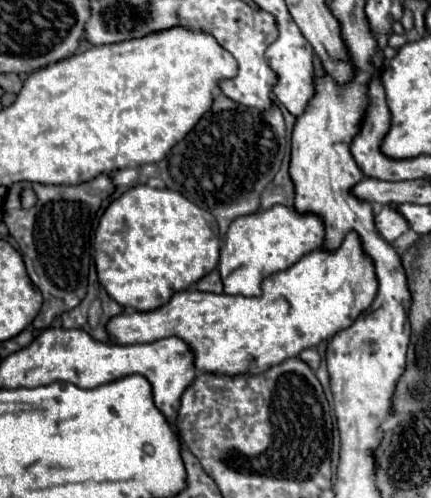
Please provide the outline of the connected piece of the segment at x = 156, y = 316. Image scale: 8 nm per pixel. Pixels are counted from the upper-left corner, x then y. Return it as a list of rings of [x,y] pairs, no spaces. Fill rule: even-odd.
[[[349,233],[343,245],[335,253],[311,251],[303,259],[299,259],[293,267],[279,271],[263,281],[263,295],[259,297],[243,297],[243,295],[215,295],[201,293],[197,289],[187,289],[175,293],[171,301],[159,309],[145,313],[121,313],[107,321],[105,329],[119,345],[135,345],[135,343],[153,343],[165,337],[179,337],[187,343],[193,353],[193,365],[199,371],[215,373],[215,375],[257,375],[273,365],[283,363],[285,359],[297,357],[303,349],[317,347],[317,343],[331,339],[337,331],[347,329],[367,305],[377,295],[375,285],[375,269],[367,257],[363,257],[363,249],[359,249],[359,237]]]

